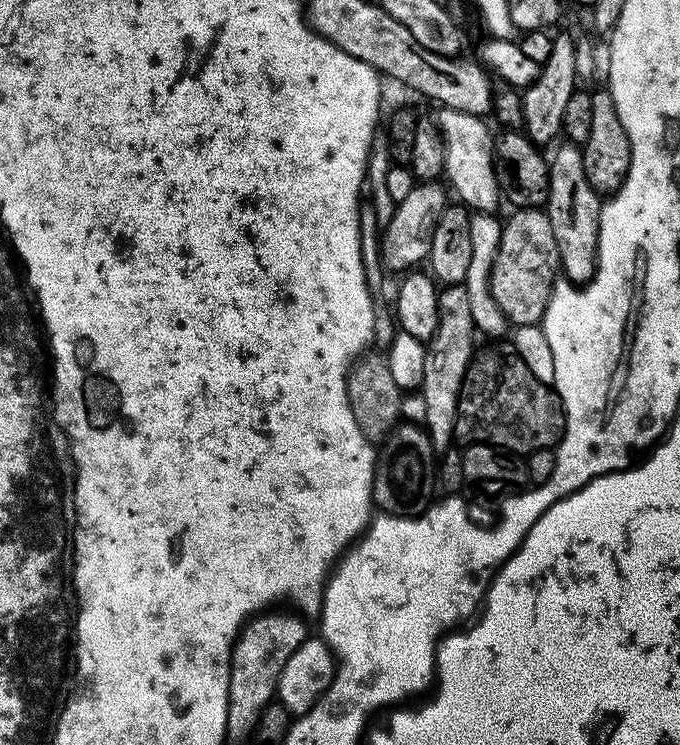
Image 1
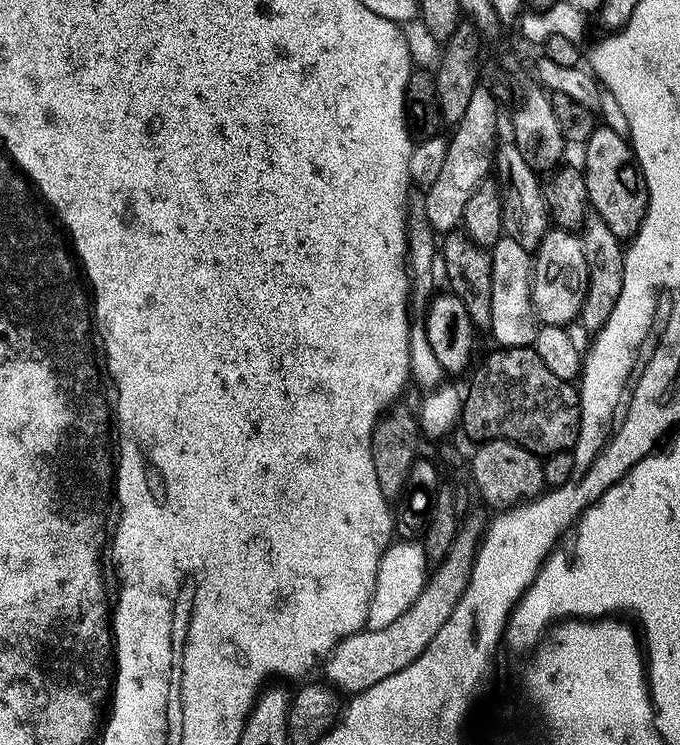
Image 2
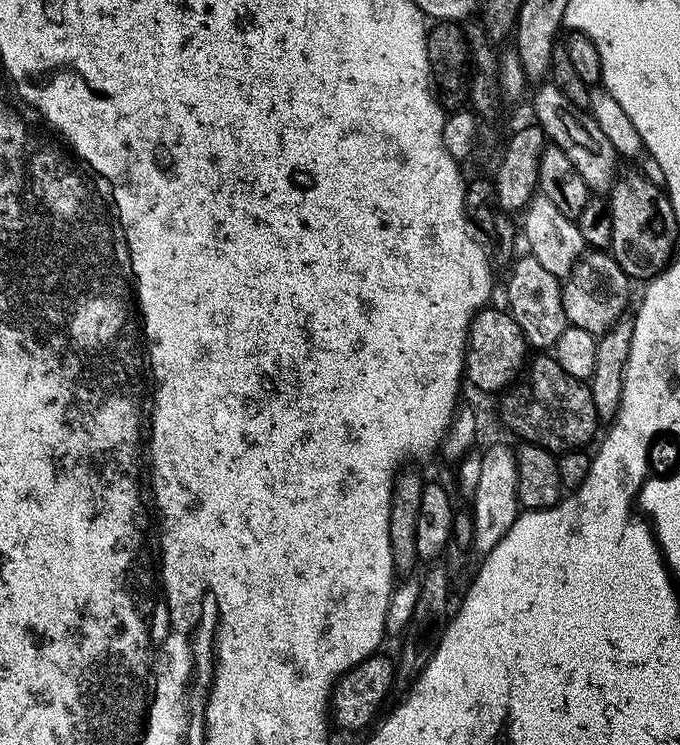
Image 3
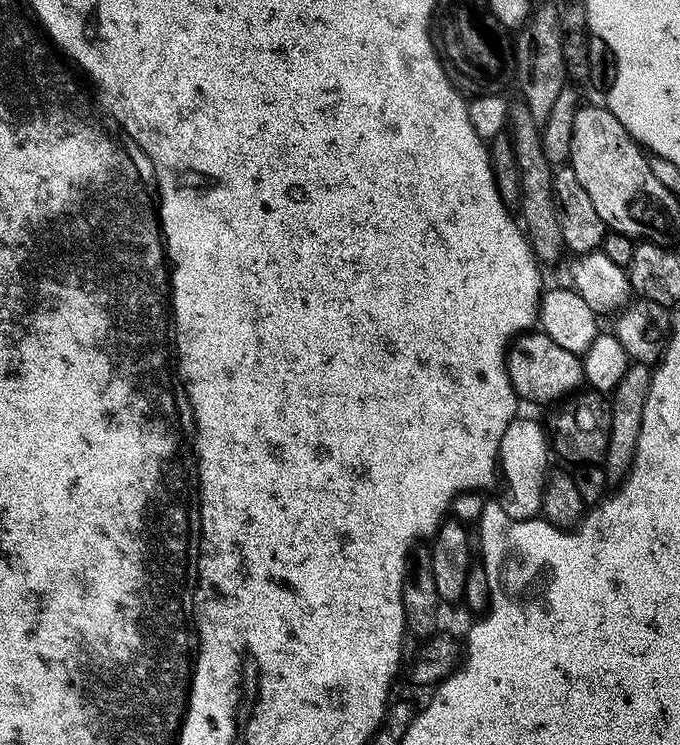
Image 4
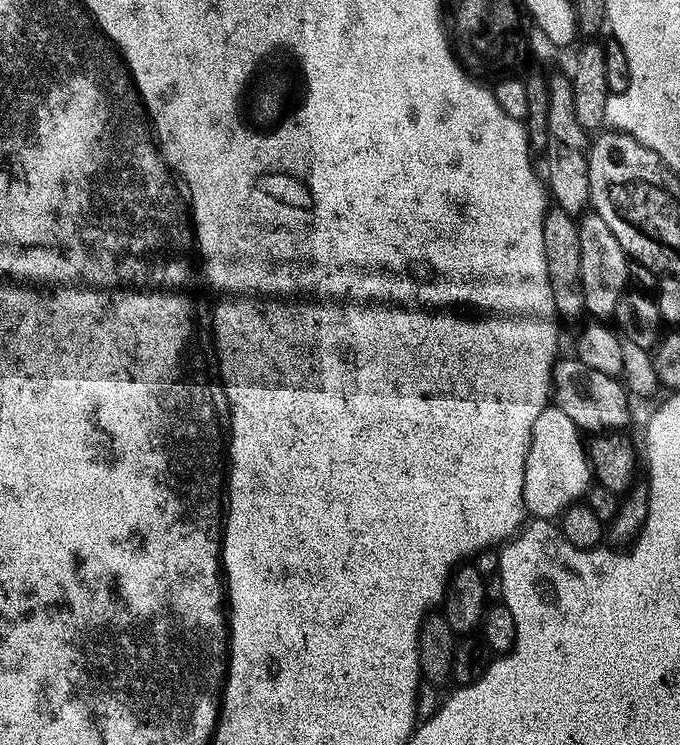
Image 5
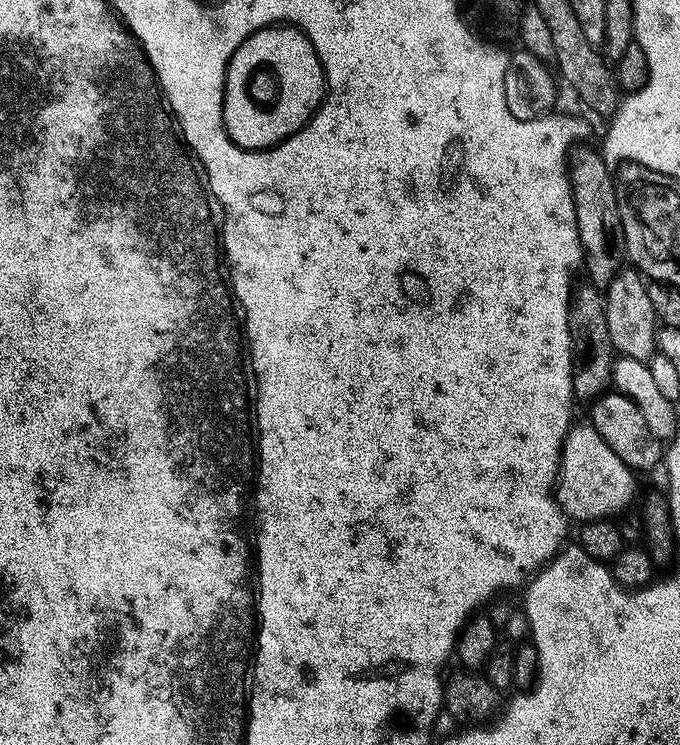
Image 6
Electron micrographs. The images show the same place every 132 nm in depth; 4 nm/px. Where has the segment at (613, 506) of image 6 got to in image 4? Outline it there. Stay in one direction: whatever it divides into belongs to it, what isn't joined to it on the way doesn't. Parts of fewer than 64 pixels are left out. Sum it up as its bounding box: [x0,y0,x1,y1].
[498,418,550,522]

